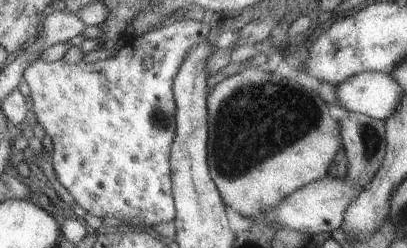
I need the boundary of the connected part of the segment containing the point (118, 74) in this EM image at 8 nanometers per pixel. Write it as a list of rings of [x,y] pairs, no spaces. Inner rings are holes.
[[[182,18],[171,24],[166,24],[162,27],[148,30],[141,36],[124,39],[118,46],[118,53],[110,59],[98,60],[94,63],[86,63],[84,60],[76,63],[66,63],[64,60],[56,60],[53,62],[44,62],[34,60],[25,67],[24,80],[30,87],[31,96],[30,107],[35,112],[37,121],[45,129],[47,135],[50,135],[53,141],[52,161],[55,169],[56,177],[60,183],[68,189],[75,203],[80,205],[84,211],[96,215],[96,217],[117,217],[126,222],[137,221],[140,225],[153,226],[157,223],[173,221],[176,217],[175,201],[172,195],[171,182],[171,145],[176,135],[176,102],[173,94],[173,79],[178,73],[185,55],[190,48],[193,48],[197,43],[205,40],[210,33],[210,24],[205,20],[187,20]]]

